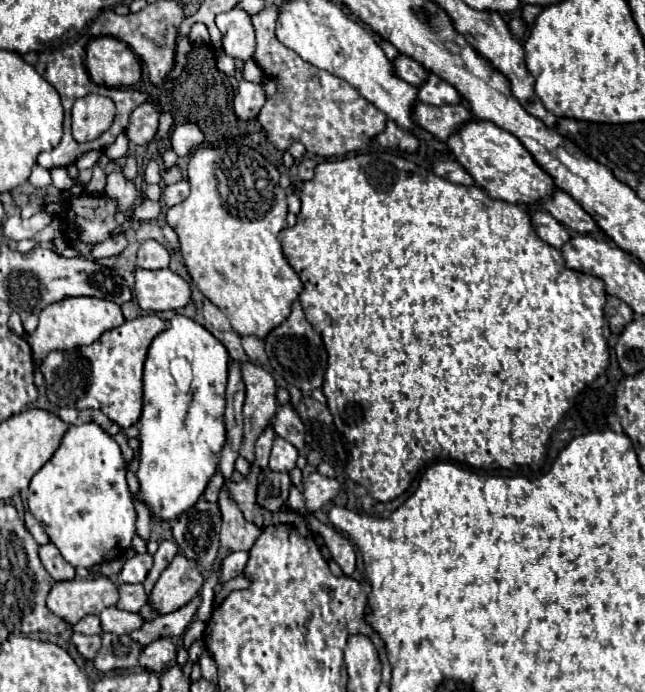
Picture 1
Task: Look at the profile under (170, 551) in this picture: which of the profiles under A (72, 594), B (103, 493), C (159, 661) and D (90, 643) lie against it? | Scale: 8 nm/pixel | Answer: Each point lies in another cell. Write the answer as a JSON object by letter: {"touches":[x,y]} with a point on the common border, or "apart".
{"A":"apart","B":"apart","C":"apart","D":"apart"}

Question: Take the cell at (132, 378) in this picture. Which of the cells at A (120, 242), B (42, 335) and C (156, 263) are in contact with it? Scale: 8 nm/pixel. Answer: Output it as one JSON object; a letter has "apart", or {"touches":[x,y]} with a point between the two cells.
{"A":"apart","B":{"touches":[84,345]},"C":"apart"}

